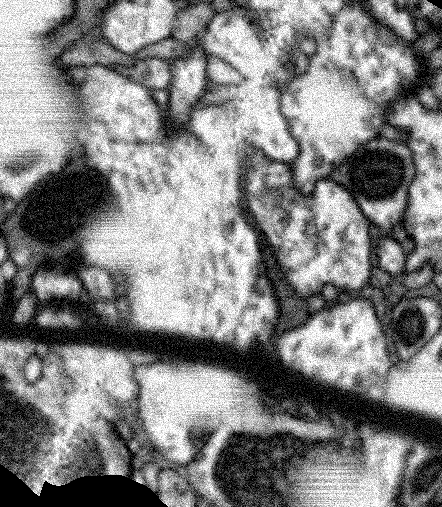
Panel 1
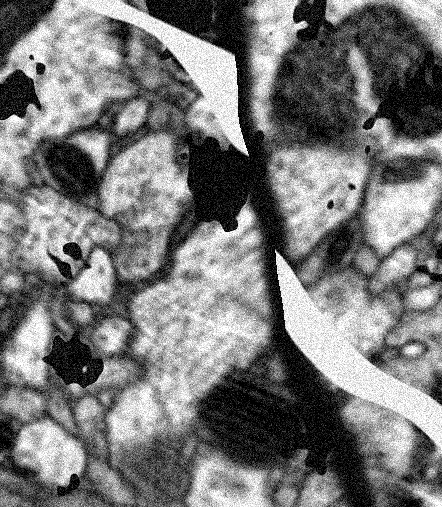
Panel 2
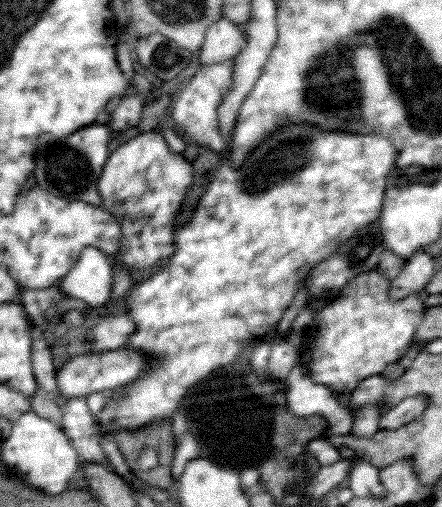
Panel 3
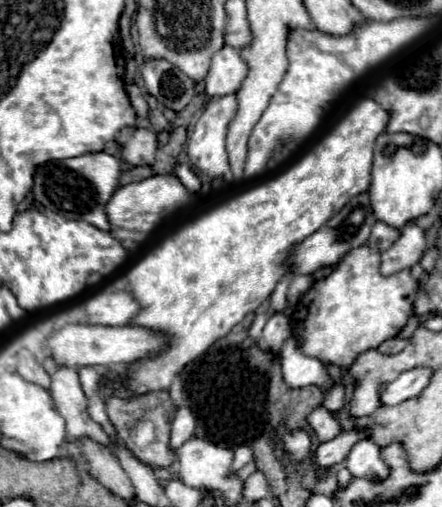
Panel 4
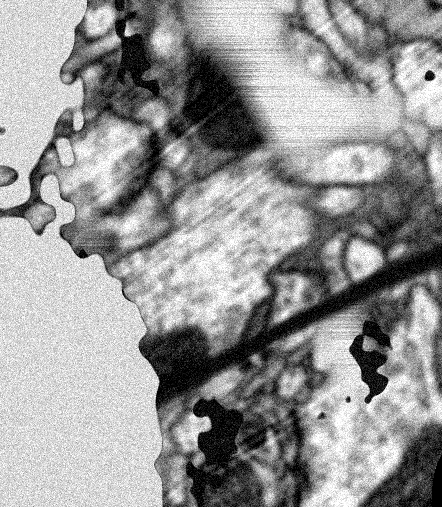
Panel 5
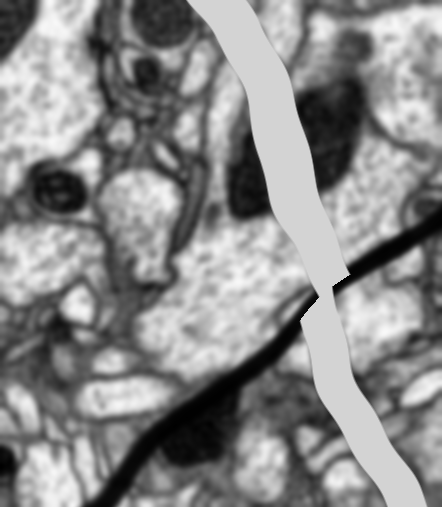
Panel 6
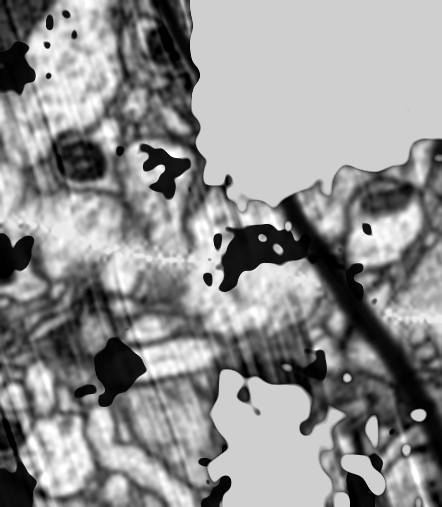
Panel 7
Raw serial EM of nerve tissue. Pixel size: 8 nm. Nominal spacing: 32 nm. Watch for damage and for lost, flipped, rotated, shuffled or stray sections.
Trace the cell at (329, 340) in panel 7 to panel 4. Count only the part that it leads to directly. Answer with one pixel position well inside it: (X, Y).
(278, 329)

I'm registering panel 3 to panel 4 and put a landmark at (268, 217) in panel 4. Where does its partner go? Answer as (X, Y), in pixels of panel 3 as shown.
(273, 243)

